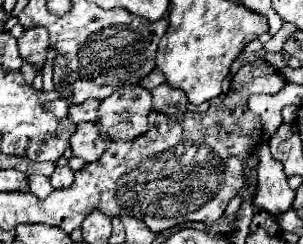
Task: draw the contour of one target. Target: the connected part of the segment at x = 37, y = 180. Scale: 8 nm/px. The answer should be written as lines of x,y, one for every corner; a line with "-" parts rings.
30,175
28,185
30,185
30,193
36,195
38,199
46,199
46,195
54,191
54,187
50,185
50,179
44,175

